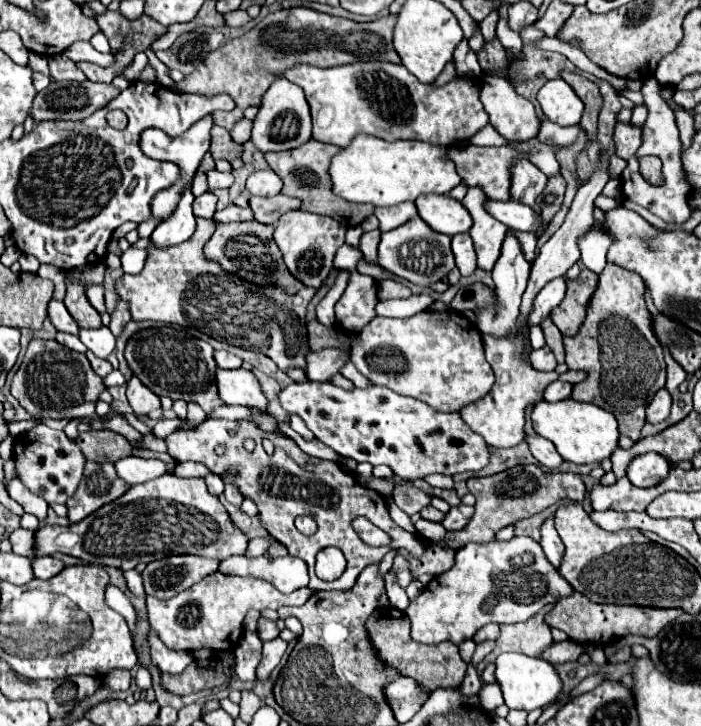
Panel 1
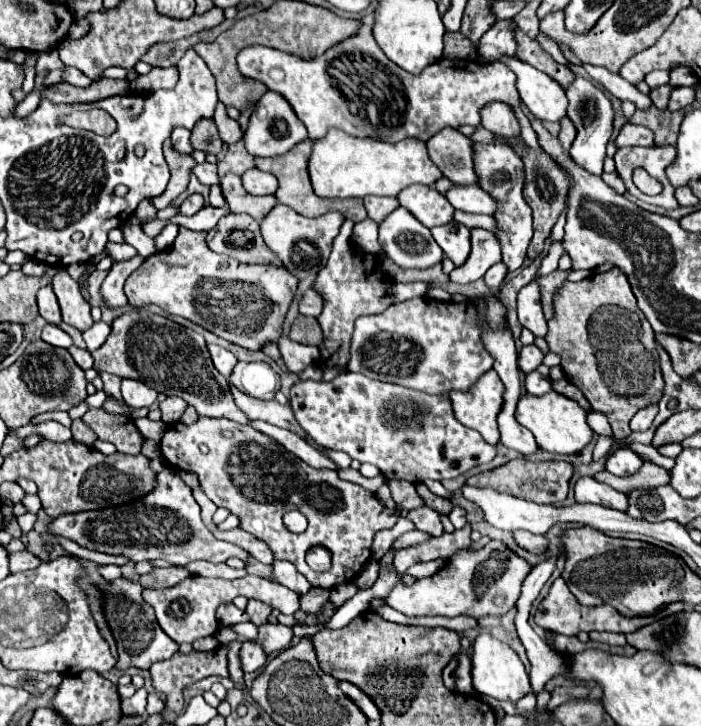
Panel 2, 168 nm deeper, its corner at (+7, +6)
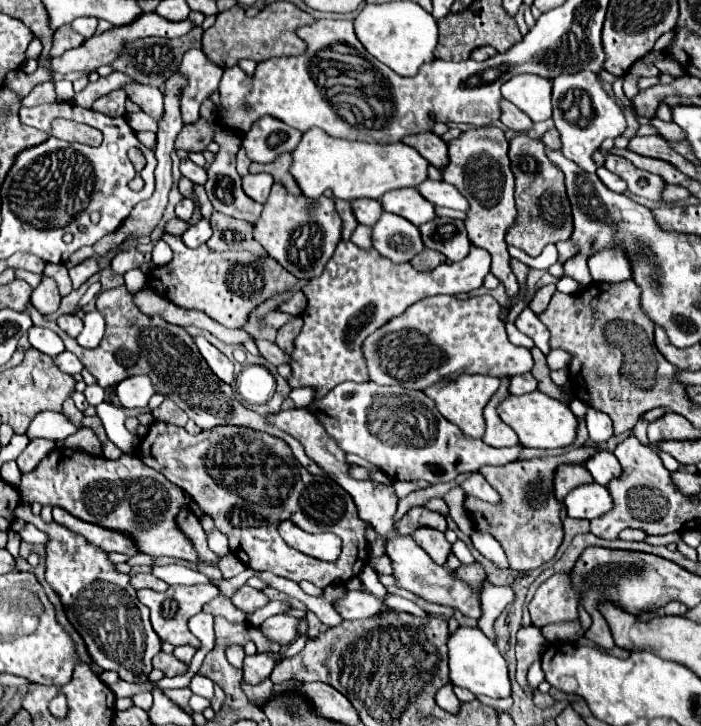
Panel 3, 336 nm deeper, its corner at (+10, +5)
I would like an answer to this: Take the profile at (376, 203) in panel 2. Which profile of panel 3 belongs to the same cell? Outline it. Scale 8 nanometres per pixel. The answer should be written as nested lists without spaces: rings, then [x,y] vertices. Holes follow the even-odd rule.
[[[360,198],[360,200],[352,200],[350,204],[352,204],[352,212],[354,212],[356,220],[364,226],[374,226],[382,214],[382,206],[378,200]]]

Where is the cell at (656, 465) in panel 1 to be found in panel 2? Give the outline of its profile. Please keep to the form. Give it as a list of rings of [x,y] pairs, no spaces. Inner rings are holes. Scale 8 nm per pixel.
[[[619,447],[615,449],[609,457],[607,457],[607,463],[605,463],[605,469],[613,475],[619,475],[619,477],[627,477],[627,475],[633,475],[641,469],[643,465],[643,459],[633,453],[631,449],[627,447]]]

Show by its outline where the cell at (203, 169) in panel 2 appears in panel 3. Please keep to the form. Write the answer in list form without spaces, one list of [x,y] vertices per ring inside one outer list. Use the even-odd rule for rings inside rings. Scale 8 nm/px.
[[[182,158],[180,160],[180,172],[182,172],[182,176],[186,176],[194,184],[204,184],[206,182],[206,170],[200,168],[200,166],[196,166],[188,158]]]

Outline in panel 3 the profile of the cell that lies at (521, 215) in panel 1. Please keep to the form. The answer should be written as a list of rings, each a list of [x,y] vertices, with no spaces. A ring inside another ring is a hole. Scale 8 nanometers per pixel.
[[[426,178],[422,184],[416,186],[416,190],[434,206],[446,206],[446,208],[454,208],[454,210],[468,210],[468,202],[466,198],[450,184],[442,182],[442,180],[430,180]]]

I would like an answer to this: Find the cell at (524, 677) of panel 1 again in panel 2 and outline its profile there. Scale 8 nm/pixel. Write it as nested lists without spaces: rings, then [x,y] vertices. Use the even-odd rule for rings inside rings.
[[[481,633],[475,643],[473,643],[473,687],[477,693],[493,697],[497,701],[519,701],[521,697],[525,697],[531,689],[529,683],[529,673],[525,669],[525,665],[521,663],[519,655],[505,643],[501,643],[499,639],[491,637],[489,633]]]

